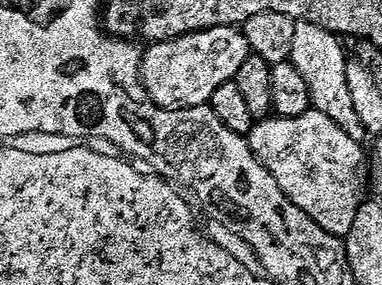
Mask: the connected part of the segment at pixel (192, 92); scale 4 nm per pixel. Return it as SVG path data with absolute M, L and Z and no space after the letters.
M230 25L214 27L206 31L188 33L185 37L175 37L173 41L149 44L142 53L140 76L144 78L144 89L152 96L152 102L160 108L193 109L199 105L209 104L214 91L218 91L222 83L234 81L238 75L238 67L242 67L242 63L246 63L249 56L248 41L239 28Z

